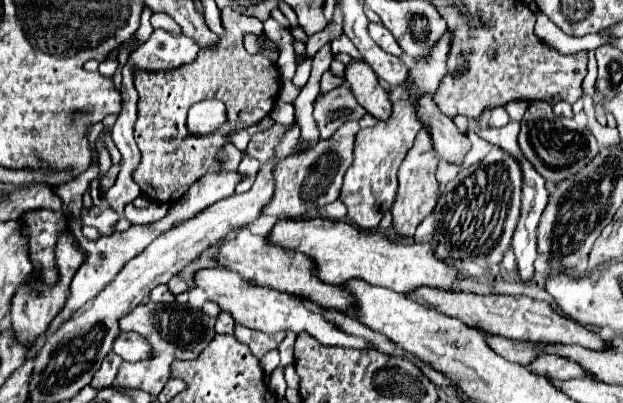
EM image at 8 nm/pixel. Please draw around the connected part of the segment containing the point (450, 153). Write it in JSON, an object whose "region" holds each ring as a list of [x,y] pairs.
{"region":[[[432,96],[420,98],[416,104],[418,104],[418,116],[422,118],[424,126],[430,126],[432,142],[440,158],[448,164],[462,166],[464,156],[472,148],[468,136],[456,128],[452,118],[438,114],[438,108],[432,104]]]}

